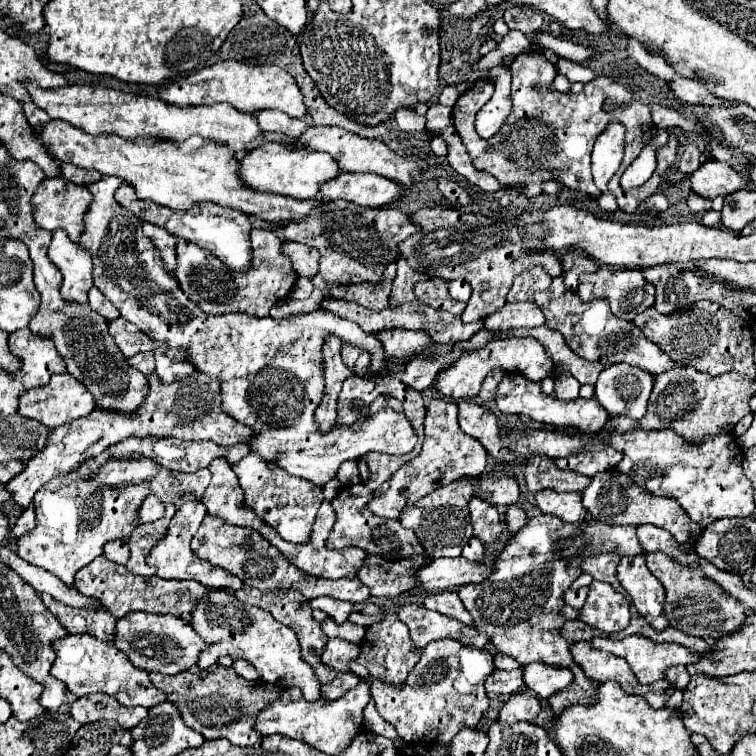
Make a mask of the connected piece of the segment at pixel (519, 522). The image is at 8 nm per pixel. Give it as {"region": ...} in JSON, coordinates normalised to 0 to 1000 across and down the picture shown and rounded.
{"region":[[[679,667],[679,669],[671,669],[671,677],[668,677],[668,690],[673,696],[673,706],[681,706],[692,693],[697,693],[697,680],[689,669]]]}

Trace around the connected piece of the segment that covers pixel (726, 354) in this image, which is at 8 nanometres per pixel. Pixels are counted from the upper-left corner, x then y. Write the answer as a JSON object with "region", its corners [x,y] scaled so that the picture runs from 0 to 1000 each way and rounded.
{"region":[[[927,397],[917,402],[911,410],[906,410],[901,418],[898,415],[880,418],[872,415],[866,407],[856,407],[851,415],[843,415],[840,431],[848,434],[853,447],[866,452],[896,481],[917,484],[925,492],[938,492],[940,497],[972,489],[988,500],[999,500],[993,426],[972,418],[967,410],[946,399]]]}

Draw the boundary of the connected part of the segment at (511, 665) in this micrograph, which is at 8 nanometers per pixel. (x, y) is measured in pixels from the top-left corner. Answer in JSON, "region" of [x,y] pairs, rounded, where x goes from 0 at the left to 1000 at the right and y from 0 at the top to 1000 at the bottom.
{"region":[[[660,862],[655,865],[652,878],[655,878],[655,884],[660,884],[660,886],[681,886],[681,884],[689,881],[681,870],[676,870],[676,868],[671,868],[671,865],[660,865]]]}

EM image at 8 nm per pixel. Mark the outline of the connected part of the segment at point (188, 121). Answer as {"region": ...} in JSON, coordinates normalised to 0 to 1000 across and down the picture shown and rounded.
{"region":[[[46,108],[33,111],[41,132],[49,143],[60,146],[70,159],[86,159],[115,177],[155,177],[168,185],[179,183],[213,183],[242,188],[250,180],[269,180],[282,183],[287,188],[300,190],[308,201],[327,198],[348,175],[337,161],[335,151],[321,151],[311,146],[306,138],[282,138],[282,140],[229,140],[210,130],[184,127],[184,124],[165,124],[157,119],[144,116],[123,116],[123,114],[83,114],[83,116],[54,116]]]}

